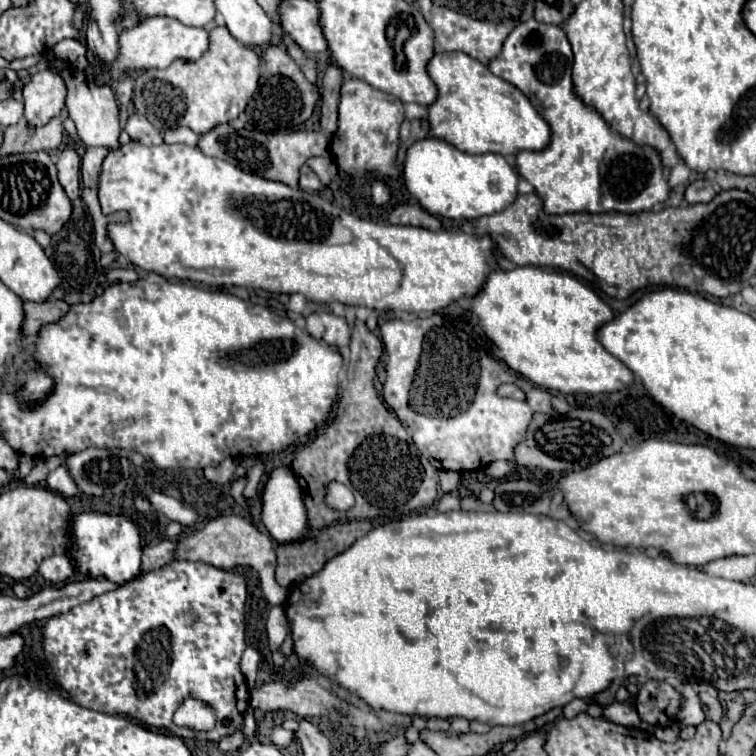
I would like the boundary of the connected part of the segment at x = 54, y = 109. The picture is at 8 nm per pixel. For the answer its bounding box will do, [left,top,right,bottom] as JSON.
[24,70,66,126]

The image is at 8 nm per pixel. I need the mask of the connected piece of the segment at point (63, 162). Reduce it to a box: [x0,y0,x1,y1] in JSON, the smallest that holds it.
[56,148,82,200]

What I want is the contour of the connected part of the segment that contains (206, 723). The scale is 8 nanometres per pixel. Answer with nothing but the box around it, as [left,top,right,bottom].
[174,698,214,730]

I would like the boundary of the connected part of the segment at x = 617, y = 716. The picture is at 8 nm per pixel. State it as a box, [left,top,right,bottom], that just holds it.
[604,702,642,728]

